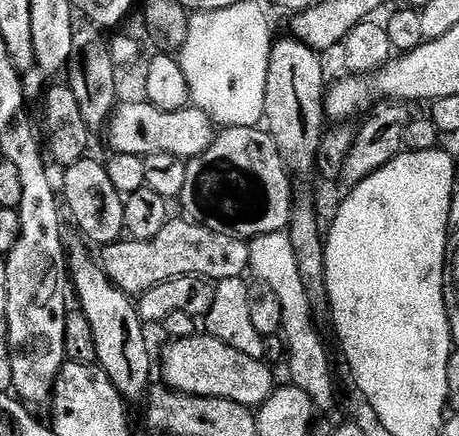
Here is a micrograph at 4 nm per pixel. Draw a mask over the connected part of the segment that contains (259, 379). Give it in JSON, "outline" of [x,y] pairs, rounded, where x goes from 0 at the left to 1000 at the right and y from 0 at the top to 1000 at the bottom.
{"outline":[[[425,768],[410,775],[373,780],[370,794],[353,810],[353,865],[381,901],[403,901],[410,911],[468,911],[471,915],[505,915],[505,924],[532,924],[547,933],[569,933],[588,913],[601,890],[597,856],[569,828],[562,814],[532,814],[455,768]]]}

